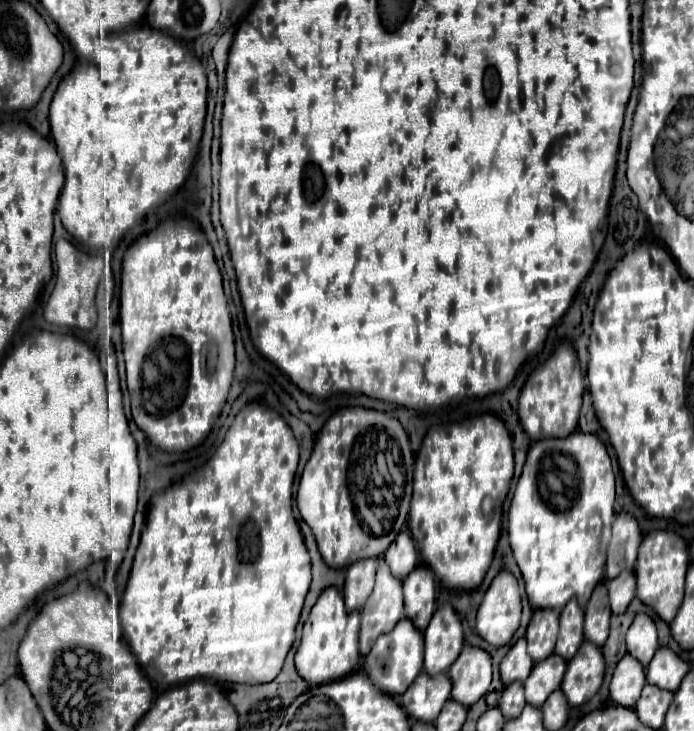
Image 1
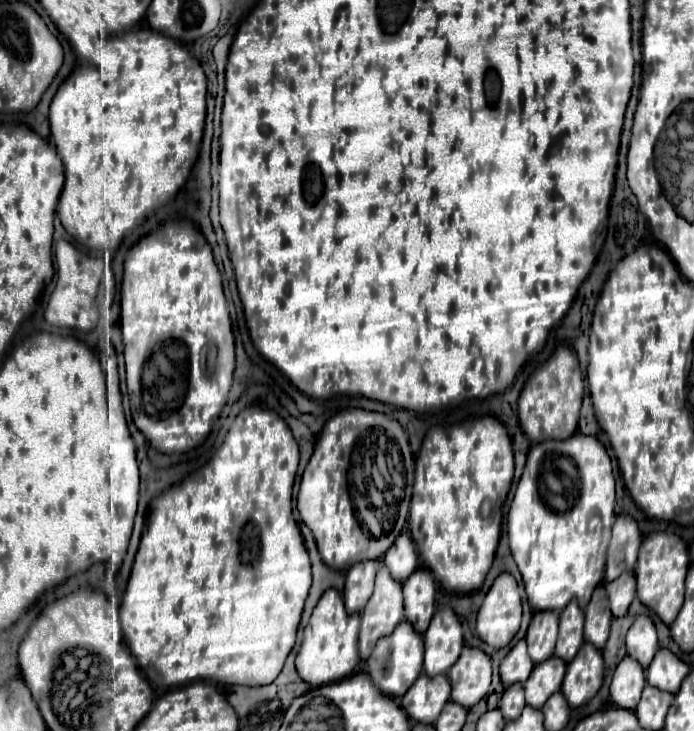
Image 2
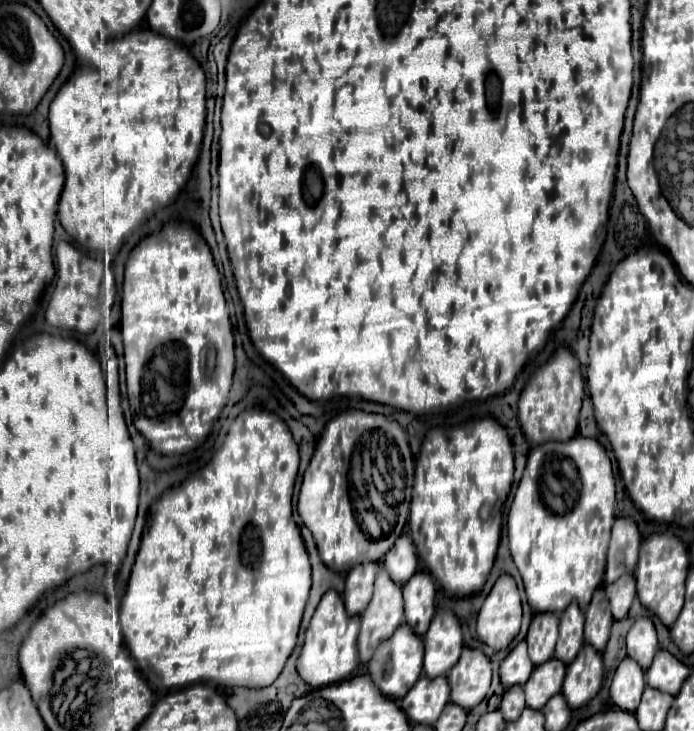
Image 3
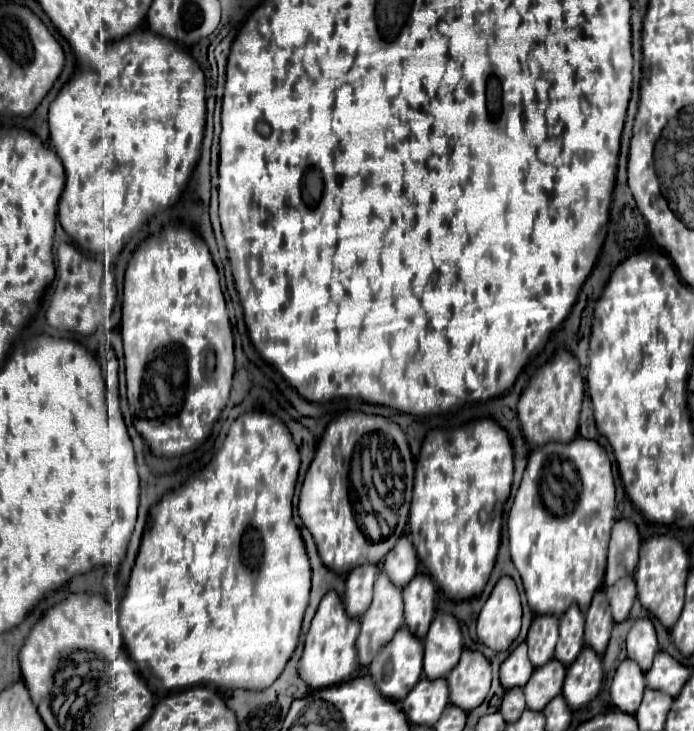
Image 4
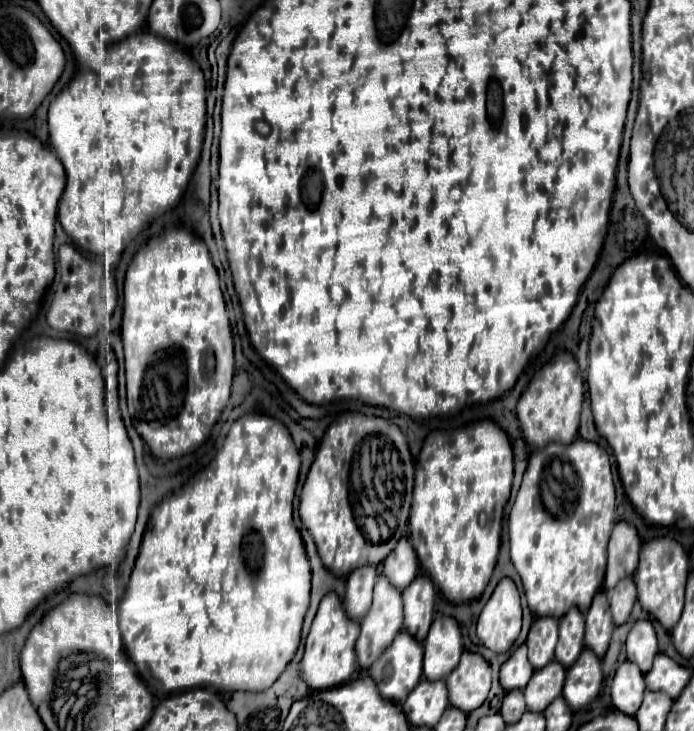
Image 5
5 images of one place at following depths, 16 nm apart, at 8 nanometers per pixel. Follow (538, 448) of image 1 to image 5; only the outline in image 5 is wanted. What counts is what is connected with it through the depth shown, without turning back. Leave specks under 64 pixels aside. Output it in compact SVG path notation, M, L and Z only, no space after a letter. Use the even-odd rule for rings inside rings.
M576 438L572 444L546 444L532 452L522 486L510 510L508 534L512 564L522 578L524 594L534 616L560 618L570 606L578 606L582 614L588 612L592 596L604 584L606 548L614 526L614 512L616 500L610 458L596 442ZM550 456L572 462L580 480L578 508L564 520L552 516L540 498L540 472Z

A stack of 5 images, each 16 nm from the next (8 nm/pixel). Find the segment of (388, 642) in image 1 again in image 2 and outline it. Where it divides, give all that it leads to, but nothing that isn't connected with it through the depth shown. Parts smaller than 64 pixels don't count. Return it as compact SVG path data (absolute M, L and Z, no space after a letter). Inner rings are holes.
M402 620L392 636L384 636L384 640L376 642L376 648L372 650L372 656L364 662L364 668L368 672L368 676L372 678L372 682L386 694L386 696L402 696L418 678L418 674L423 670L424 660L424 640L422 636L416 636L416 632L412 632L412 624L408 624L408 620Z

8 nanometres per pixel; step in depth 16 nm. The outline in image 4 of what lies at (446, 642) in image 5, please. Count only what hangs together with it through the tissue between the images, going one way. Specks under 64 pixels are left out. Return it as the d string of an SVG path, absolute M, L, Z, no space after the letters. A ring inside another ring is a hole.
M436 612L428 636L424 636L424 674L434 680L448 676L462 652L462 630L450 612Z

